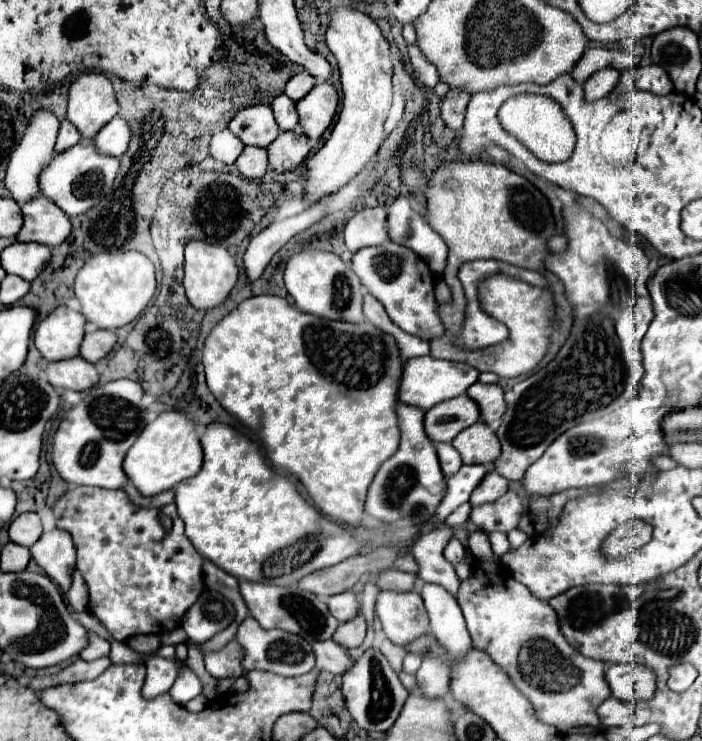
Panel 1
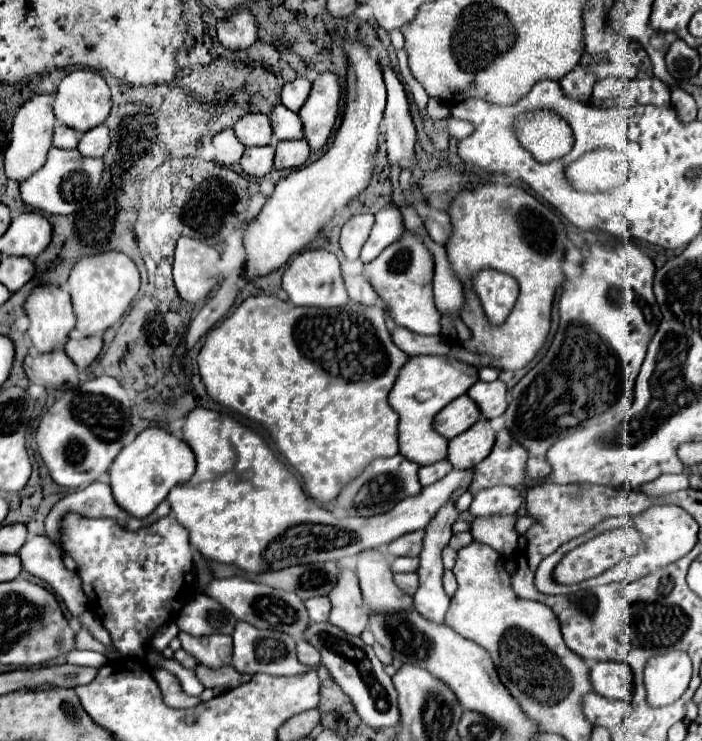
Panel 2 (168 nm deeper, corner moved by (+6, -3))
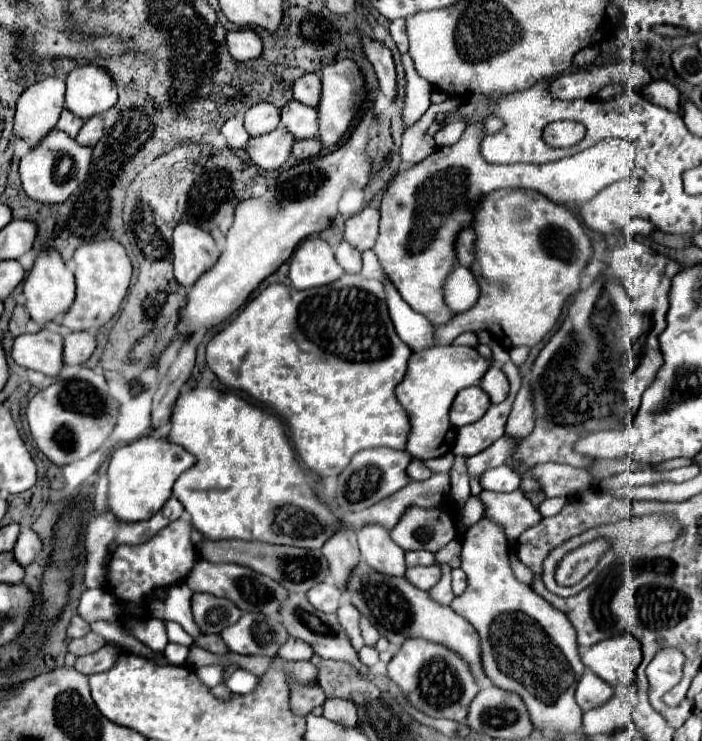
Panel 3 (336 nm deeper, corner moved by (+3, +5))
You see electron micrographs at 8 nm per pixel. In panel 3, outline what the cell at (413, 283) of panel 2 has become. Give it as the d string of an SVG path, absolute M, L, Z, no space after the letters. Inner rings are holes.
M471 123L461 139L451 147L439 147L429 157L425 157L421 163L397 173L389 187L383 193L381 199L381 225L379 225L379 237L373 247L377 253L385 273L389 275L391 283L399 289L405 303L411 305L417 313L423 313L429 317L435 325L445 325L445 321L451 321L455 313L445 305L443 299L443 283L447 275L453 271L457 257L455 257L455 241L463 227L473 225L475 209L479 207L479 201L485 193L491 193L495 189L533 189L537 193L543 193L553 203L559 203L571 211L575 211L581 203L587 203L591 197L595 197L601 189L607 185L621 181L631 175L635 165L635 147L623 139L605 139L591 149L585 149L565 161L555 163L534 164L534 163L513 163L513 165L493 165L487 163L479 151L479 145L485 137L483 123Z

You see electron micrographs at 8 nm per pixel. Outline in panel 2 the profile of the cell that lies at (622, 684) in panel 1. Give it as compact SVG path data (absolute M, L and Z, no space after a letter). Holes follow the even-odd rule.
M620 661L594 663L590 669L590 681L594 691L608 699L630 701L634 695L634 673Z

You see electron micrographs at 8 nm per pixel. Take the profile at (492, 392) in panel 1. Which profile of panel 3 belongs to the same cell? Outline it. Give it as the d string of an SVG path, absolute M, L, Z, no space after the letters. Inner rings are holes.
M493 363L491 367L489 367L489 371L485 373L485 377L481 379L481 389L483 391L487 391L487 395L491 397L491 401L493 403L501 403L501 401L505 401L505 397L507 397L507 393L510 392L510 384L507 381L507 377L505 377L505 373L501 371L501 367Z

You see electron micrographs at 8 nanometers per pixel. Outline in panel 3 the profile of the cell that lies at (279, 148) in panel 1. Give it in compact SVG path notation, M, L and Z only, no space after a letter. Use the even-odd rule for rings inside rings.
M313 137L313 139L303 139L303 141L295 141L293 145L293 157L303 161L303 159L311 159L311 157L317 157L323 149L323 143Z

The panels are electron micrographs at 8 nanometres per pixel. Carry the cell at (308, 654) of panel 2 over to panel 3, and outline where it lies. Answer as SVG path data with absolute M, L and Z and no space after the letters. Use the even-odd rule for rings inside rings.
M289 637L281 647L279 647L279 653L277 657L281 659L287 659L287 661L303 661L303 659L309 659L313 655L311 647L299 639L293 639Z

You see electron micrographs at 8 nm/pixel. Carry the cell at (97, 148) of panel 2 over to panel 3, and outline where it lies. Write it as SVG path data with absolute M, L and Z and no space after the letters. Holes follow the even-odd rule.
M95 115L95 117L87 119L85 125L81 127L81 131L77 135L77 143L93 147L101 137L103 137L103 119L101 119L101 115Z

